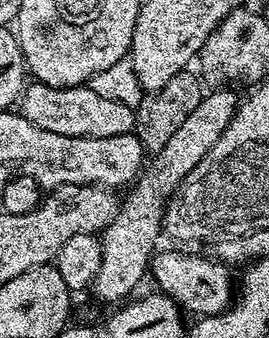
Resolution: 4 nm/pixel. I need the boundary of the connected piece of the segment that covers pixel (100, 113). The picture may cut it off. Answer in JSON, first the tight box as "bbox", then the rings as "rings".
{"bbox":[18,82,136,138],"rings":[[[39,82],[29,83],[18,101],[18,112],[34,126],[70,138],[126,136],[136,126],[136,113],[130,106],[114,102],[114,98],[102,98],[102,94],[94,94],[91,86],[51,88]]]}

